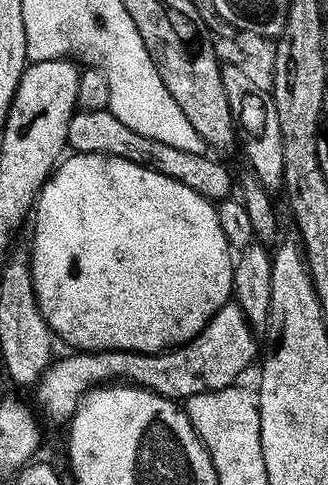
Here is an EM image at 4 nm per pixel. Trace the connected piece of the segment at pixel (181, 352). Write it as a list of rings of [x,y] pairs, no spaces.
[[[230,302],[209,319],[195,338],[164,352],[94,352],[88,357],[89,364],[64,364],[61,358],[54,359],[35,385],[37,400],[45,404],[51,419],[68,422],[85,392],[106,382],[128,382],[176,402],[184,402],[195,394],[231,388],[240,381],[237,379],[253,355],[258,355],[252,331],[241,307]]]

